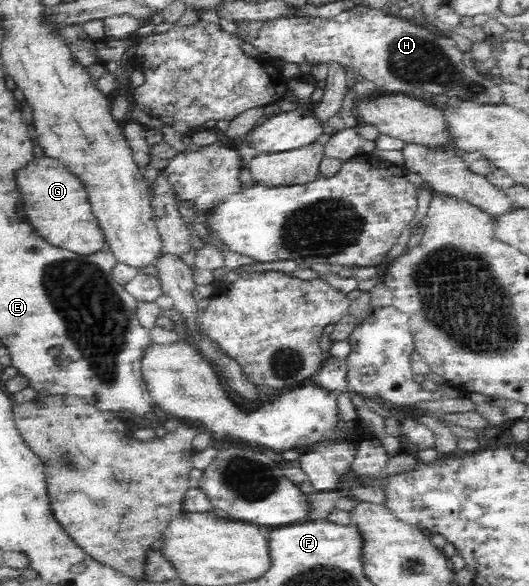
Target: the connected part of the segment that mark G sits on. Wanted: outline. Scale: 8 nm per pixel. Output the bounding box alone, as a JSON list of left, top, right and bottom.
[16,157,104,255]

